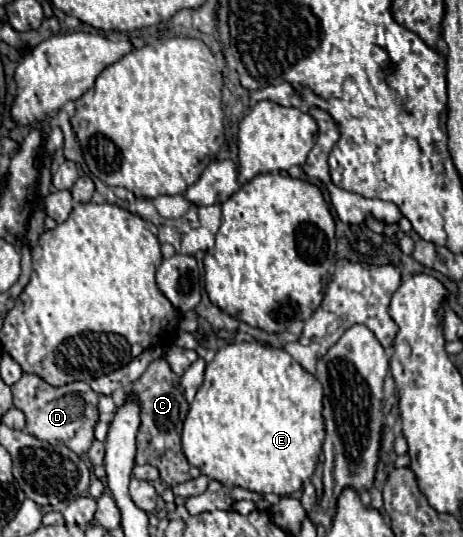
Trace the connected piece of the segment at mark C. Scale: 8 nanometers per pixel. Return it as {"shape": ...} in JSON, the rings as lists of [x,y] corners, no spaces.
{"shape":[[[156,359],[148,365],[144,375],[128,389],[128,395],[136,395],[140,399],[140,451],[136,453],[136,465],[154,465],[160,471],[160,479],[168,485],[178,485],[188,479],[190,463],[182,451],[182,423],[188,413],[188,401],[180,391],[180,377],[170,369],[164,359]]]}

